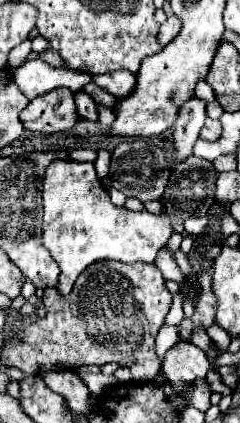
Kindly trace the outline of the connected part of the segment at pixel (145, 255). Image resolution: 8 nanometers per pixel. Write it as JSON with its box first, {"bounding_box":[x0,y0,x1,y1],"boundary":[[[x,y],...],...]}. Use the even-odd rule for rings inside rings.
{"bounding_box":[42,159,172,293],"boundary":[[[56,159],[50,163],[44,175],[42,187],[44,225],[42,241],[50,251],[52,259],[60,267],[58,291],[70,293],[78,275],[98,259],[116,259],[124,263],[146,261],[152,263],[162,245],[172,235],[172,225],[166,215],[152,215],[148,211],[128,213],[124,207],[114,207],[110,197],[104,193],[100,179],[96,177],[94,163],[80,163],[72,159]],[[122,235],[136,235],[138,239],[126,239]]]}

